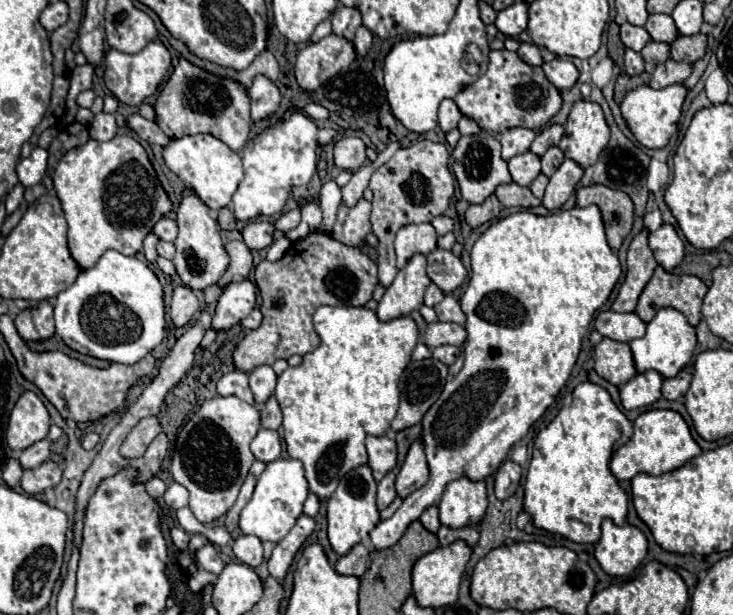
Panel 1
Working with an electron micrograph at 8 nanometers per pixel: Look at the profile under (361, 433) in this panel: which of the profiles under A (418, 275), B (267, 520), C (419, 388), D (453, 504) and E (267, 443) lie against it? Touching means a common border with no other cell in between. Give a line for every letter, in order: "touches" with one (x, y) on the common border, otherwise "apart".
A: touches (389, 319)
B: touches (303, 470)
C: touches (399, 395)
D: apart
E: touches (282, 442)

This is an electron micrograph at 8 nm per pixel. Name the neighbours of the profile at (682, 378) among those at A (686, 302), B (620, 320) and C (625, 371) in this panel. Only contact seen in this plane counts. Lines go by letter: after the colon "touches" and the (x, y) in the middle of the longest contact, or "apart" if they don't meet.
A: apart
B: apart
C: apart

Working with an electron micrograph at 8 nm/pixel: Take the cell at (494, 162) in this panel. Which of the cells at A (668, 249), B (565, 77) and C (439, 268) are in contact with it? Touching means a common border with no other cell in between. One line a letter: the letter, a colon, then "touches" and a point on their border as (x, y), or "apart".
A: apart
B: apart
C: apart

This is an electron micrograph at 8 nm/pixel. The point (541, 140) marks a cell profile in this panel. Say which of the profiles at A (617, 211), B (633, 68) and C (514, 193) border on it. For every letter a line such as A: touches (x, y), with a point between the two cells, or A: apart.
A: apart
B: apart
C: apart

